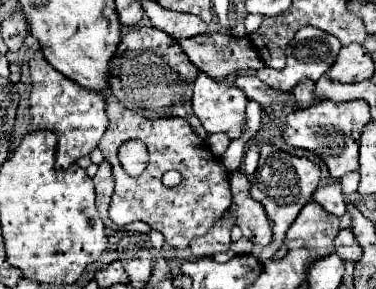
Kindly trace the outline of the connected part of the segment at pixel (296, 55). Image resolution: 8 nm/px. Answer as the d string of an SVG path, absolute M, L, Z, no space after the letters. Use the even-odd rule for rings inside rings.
M302 27L294 35L290 45L286 47L286 59L288 59L286 67L282 71L276 71L276 69L270 69L270 67L262 67L262 69L256 71L256 75L258 75L260 81L264 81L268 87L272 87L276 91L292 91L302 77L318 81L330 69L330 65L334 63L334 59L340 53L340 49L342 49L342 43L334 35L324 33L324 31L316 29L316 27Z

